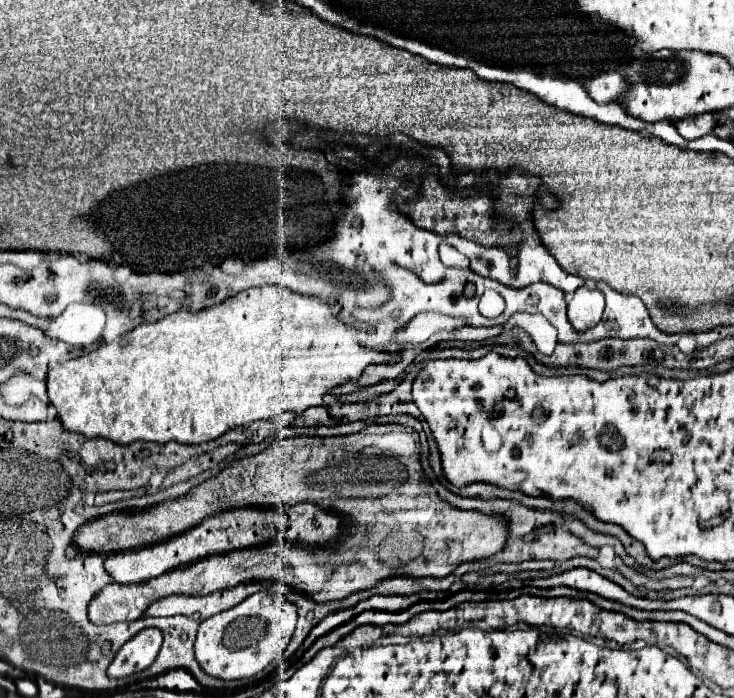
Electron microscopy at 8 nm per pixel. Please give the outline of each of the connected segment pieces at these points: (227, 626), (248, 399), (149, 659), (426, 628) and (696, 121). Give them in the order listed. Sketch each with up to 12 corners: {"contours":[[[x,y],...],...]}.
{"contours":[[[260,591],[198,627],[196,661],[250,679],[290,643],[296,605]],[[286,287],[48,367],[88,439],[204,443],[396,361]],[[142,629],[116,653],[108,677],[144,671],[162,647],[160,629]],[[436,611],[418,613],[414,637],[436,631]],[[716,115],[676,121],[684,139],[714,133]]]}

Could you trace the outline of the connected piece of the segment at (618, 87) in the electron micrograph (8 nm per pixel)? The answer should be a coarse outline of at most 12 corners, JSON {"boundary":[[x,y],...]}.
{"boundary":[[616,71],[588,81],[596,103],[620,101],[628,83]]}

